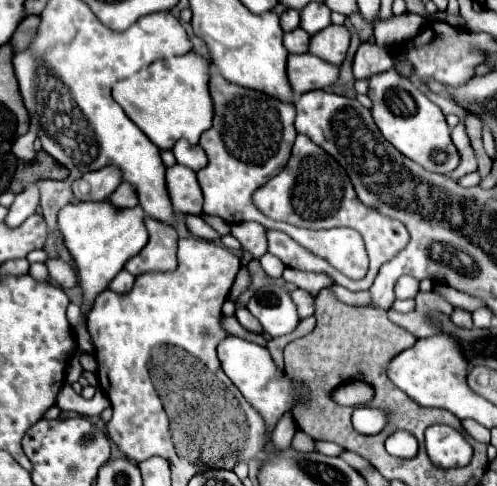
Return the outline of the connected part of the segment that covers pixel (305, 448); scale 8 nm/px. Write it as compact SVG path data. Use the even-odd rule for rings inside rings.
M298 430L294 440L292 440L292 446L300 452L312 452L314 450L314 440L310 436L306 436L302 430Z

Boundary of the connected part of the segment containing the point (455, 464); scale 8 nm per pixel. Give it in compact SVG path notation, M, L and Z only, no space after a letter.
M430 426L426 430L426 452L440 468L460 468L470 462L470 444L450 426Z

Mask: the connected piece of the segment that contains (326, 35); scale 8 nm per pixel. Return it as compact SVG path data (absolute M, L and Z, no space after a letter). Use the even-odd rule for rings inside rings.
M330 24L326 30L320 30L310 38L308 52L330 64L340 66L342 60L346 58L348 44L350 44L350 32L346 30L346 26Z

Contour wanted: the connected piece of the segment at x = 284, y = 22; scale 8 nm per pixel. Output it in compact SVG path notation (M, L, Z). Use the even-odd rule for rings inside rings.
M286 10L280 14L280 26L284 32L298 28L298 10Z

